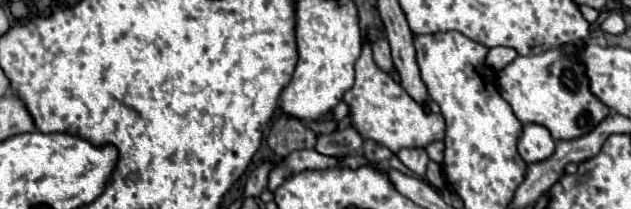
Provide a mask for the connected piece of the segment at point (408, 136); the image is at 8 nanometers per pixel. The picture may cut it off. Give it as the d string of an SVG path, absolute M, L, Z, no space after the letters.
M371 40L363 42L361 56L355 64L355 84L351 90L345 92L343 102L349 106L351 126L361 134L361 138L371 138L387 146L395 154L407 146L425 148L433 140L443 140L443 116L427 112L401 88L401 84L397 84L387 72L377 68L371 54Z

